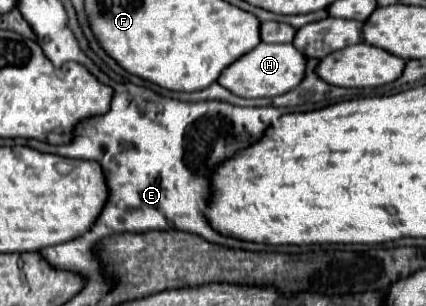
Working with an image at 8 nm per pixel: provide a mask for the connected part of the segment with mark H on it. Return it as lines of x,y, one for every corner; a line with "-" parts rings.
259,43
253,51
237,59
237,63
229,65
229,71
221,73
217,81
239,97
277,97
283,95
285,91
293,91
293,87
297,87
297,83
305,79
305,63
307,63
305,55
301,55
301,51
297,51
291,43
285,45

